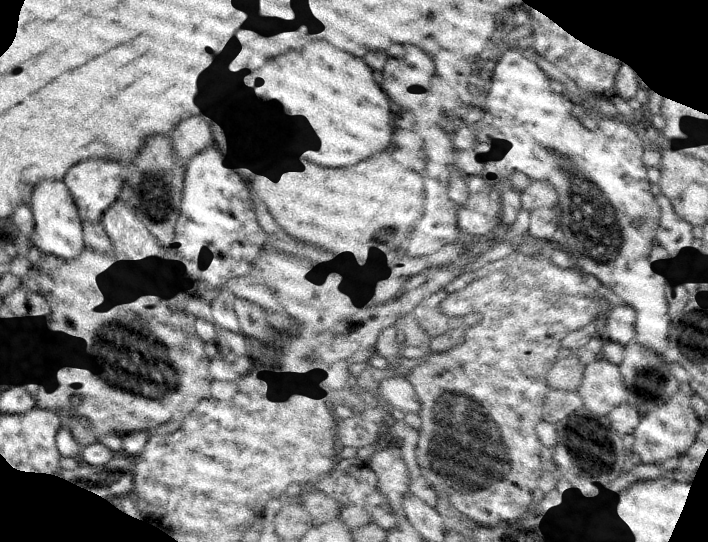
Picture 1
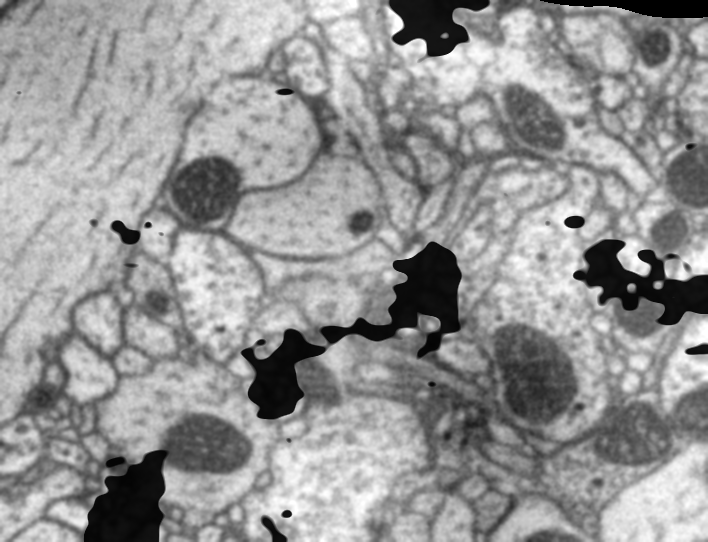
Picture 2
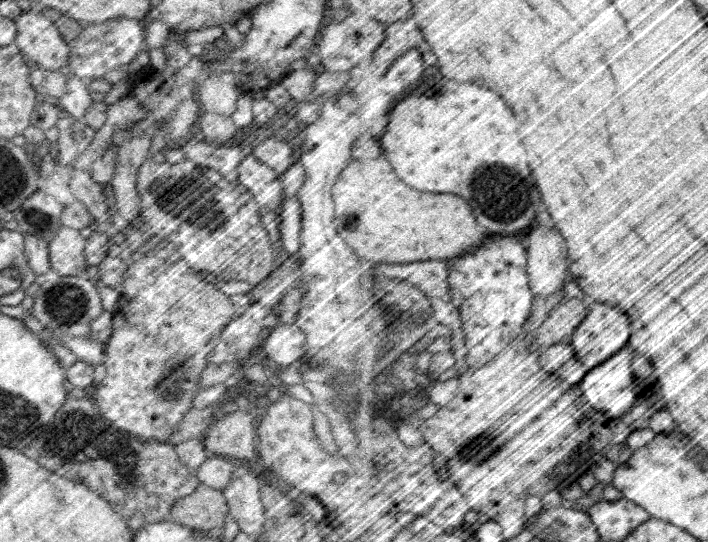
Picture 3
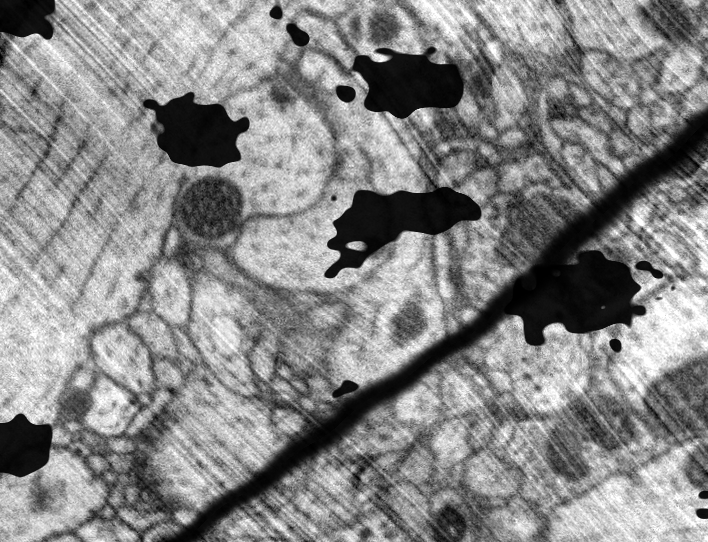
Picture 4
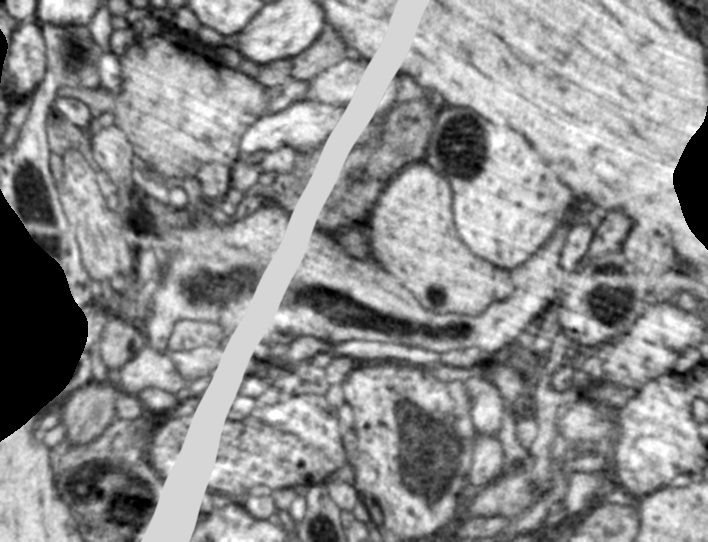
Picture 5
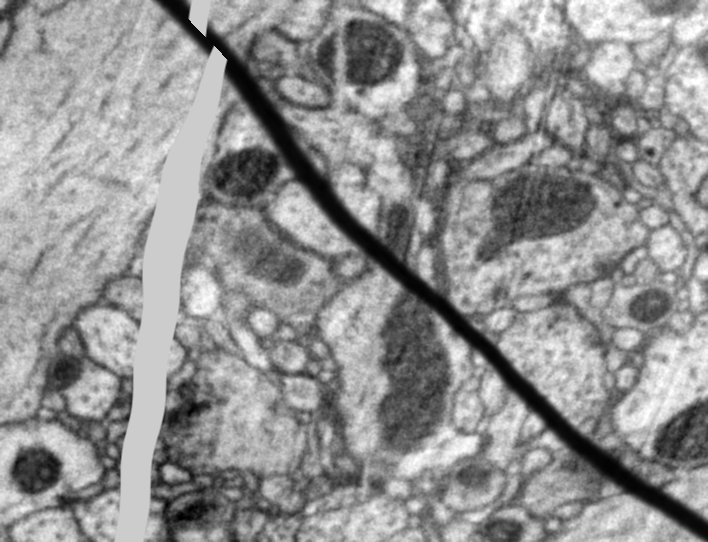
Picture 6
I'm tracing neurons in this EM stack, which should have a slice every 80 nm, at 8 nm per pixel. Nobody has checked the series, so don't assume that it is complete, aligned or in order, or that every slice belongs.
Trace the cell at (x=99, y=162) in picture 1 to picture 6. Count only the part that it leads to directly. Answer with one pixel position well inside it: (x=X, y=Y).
(x=112, y=338)

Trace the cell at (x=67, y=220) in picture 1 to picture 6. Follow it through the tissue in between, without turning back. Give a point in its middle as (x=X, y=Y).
(x=96, y=389)

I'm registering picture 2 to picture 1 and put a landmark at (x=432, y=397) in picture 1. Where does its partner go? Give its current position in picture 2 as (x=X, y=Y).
(x=490, y=340)

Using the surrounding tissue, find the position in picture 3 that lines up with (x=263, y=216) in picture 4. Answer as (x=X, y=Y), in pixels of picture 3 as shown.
(x=446, y=196)

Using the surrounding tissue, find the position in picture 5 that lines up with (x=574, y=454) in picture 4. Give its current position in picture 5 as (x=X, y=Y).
(x=97, y=476)

